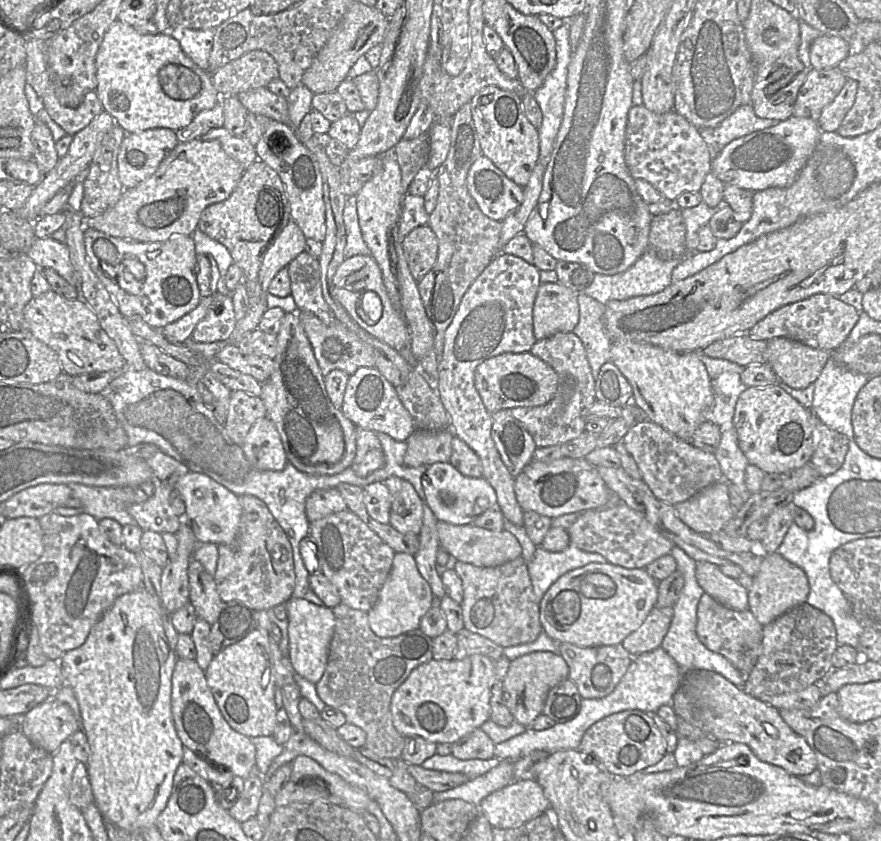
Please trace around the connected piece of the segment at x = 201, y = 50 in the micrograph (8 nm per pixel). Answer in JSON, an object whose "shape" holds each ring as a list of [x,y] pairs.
{"shape":[[[170,28],[168,34],[176,39],[182,51],[198,67],[208,70],[208,59],[213,44],[215,28],[188,29]]]}

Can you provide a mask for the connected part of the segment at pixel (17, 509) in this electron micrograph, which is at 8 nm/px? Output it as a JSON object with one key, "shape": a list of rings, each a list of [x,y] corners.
{"shape":[[[39,484],[26,488],[2,502],[1,515],[6,519],[38,519],[61,506],[70,497],[71,490],[65,484]]]}

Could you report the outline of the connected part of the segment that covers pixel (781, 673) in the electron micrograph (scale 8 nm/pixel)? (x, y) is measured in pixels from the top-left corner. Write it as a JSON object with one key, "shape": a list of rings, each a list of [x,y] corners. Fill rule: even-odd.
{"shape":[[[807,603],[791,608],[763,626],[761,653],[742,689],[760,699],[764,695],[796,692],[819,684],[834,669],[832,657],[838,646],[835,626],[829,616]]]}

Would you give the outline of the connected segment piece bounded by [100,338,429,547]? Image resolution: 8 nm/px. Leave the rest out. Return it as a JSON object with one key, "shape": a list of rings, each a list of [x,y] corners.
{"shape":[[[187,339],[184,342],[193,352],[198,354],[204,363],[197,367],[191,368],[189,379],[179,379],[159,374],[148,367],[142,370],[133,370],[125,367],[116,378],[100,392],[111,404],[115,416],[126,432],[127,447],[135,446],[140,443],[150,443],[156,445],[159,450],[172,458],[176,459],[188,468],[188,471],[207,475],[217,483],[221,484],[236,496],[252,495],[262,500],[269,511],[286,533],[292,547],[298,547],[301,540],[309,535],[310,522],[306,516],[306,499],[316,490],[337,488],[341,483],[348,483],[359,487],[365,487],[374,482],[384,482],[390,477],[396,476],[409,481],[415,488],[421,502],[425,501],[422,487],[422,476],[429,466],[420,465],[417,467],[408,467],[404,465],[404,455],[407,450],[406,441],[396,441],[385,433],[376,433],[382,445],[385,454],[385,465],[366,477],[358,476],[353,469],[348,467],[344,471],[334,475],[311,475],[302,472],[291,464],[287,464],[283,470],[269,471],[258,470],[250,465],[239,445],[234,443],[227,435],[224,425],[220,424],[210,407],[202,400],[194,383],[201,380],[204,371],[207,371],[207,361],[216,360],[217,353],[222,350],[228,340],[219,340],[210,343],[201,343]]]}

